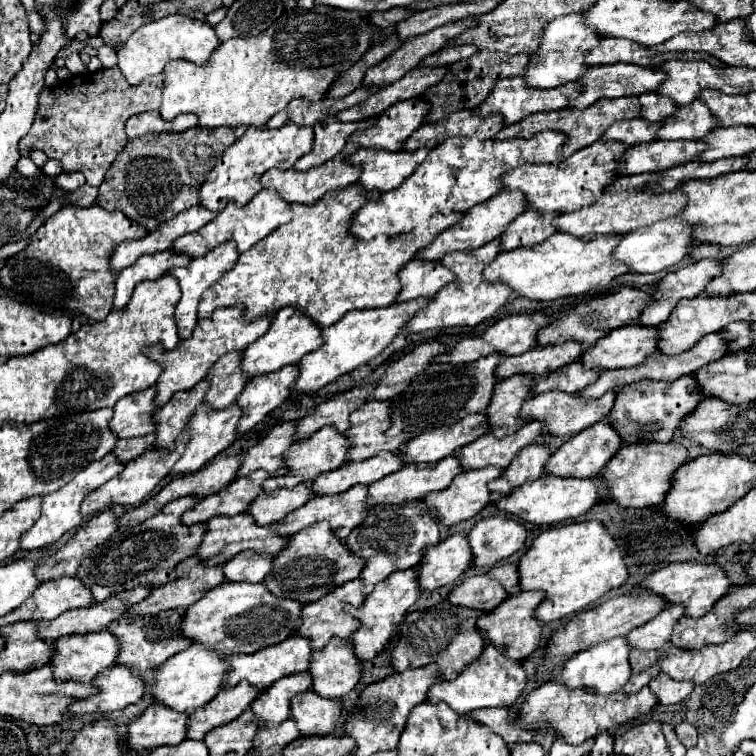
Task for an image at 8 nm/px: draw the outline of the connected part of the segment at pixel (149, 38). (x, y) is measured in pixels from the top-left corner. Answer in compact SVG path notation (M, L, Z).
M175 14L175 16L165 16L157 22L149 22L139 30L135 30L131 38L123 44L123 48L117 50L117 58L119 58L117 66L127 78L127 82L135 86L147 76L161 74L163 66L171 60L189 60L193 64L203 64L217 46L219 40L207 22Z

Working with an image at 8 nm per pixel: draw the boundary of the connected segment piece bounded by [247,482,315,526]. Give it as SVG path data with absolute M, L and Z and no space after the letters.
M303 482L291 490L283 488L283 490L265 492L263 496L259 496L259 500L255 500L251 510L247 508L247 512L251 512L251 516L255 516L257 524L269 526L269 524L283 520L287 514L301 508L303 504L307 504L313 498L315 498L313 482Z

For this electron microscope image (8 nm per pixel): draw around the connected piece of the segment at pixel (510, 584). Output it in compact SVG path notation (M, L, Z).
M501 564L489 570L489 576L499 580L503 584L503 588L507 588L507 594L519 594L521 586L519 586L519 568L517 564Z

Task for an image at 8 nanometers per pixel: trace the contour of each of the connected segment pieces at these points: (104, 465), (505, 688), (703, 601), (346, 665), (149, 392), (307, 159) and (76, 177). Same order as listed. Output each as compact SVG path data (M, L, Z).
M107 454L103 460L89 464L87 468L83 468L71 482L67 482L63 488L59 488L53 494L43 496L43 508L41 508L41 518L27 530L21 534L21 550L33 550L33 548L43 548L49 546L53 542L57 542L63 534L67 534L69 530L73 530L75 526L79 526L83 522L83 518L79 516L79 504L81 500L95 488L99 488L101 484L105 484L107 480L111 480L113 476L117 476L123 470L123 462L115 460L115 456Z
M489 642L485 646L479 662L471 664L471 668L465 668L465 672L459 674L455 680L451 680L451 682L443 680L443 682L435 684L435 688L431 688L427 700L445 702L455 712L463 712L463 714L469 714L469 712L479 710L479 708L495 708L495 706L509 708L519 698L525 684L527 684L527 674L525 674L523 662L509 660L501 648L497 648L495 644Z
M675 562L669 564L653 574L649 574L641 584L641 588L649 588L655 594L663 596L669 604L683 604L685 606L685 614L697 618L697 616L705 616L733 586L729 584L729 576L727 572L717 566L717 564L701 564L701 562Z
M333 638L325 648L315 650L309 672L313 674L313 690L329 698L343 698L365 674L349 638Z
M147 388L143 392L121 398L113 408L109 430L117 438L135 438L151 434L155 430L151 422L151 416L155 412L155 408L151 408L151 396L155 396L155 388Z
M327 116L325 120L321 120L319 124L313 126L313 130L315 130L313 150L309 154L305 154L299 162L295 162L293 170L307 172L315 166L321 166L321 164L333 160L335 156L339 156L343 152L343 148L347 144L347 138L353 132L369 128L375 120L377 118L359 120L359 122L339 122L339 120L331 120L331 116Z
M63 172L63 174L59 174L57 178L53 178L53 184L55 184L55 188L59 188L59 190L75 192L79 186L85 184L85 176L83 176L81 172L75 172L75 174Z

